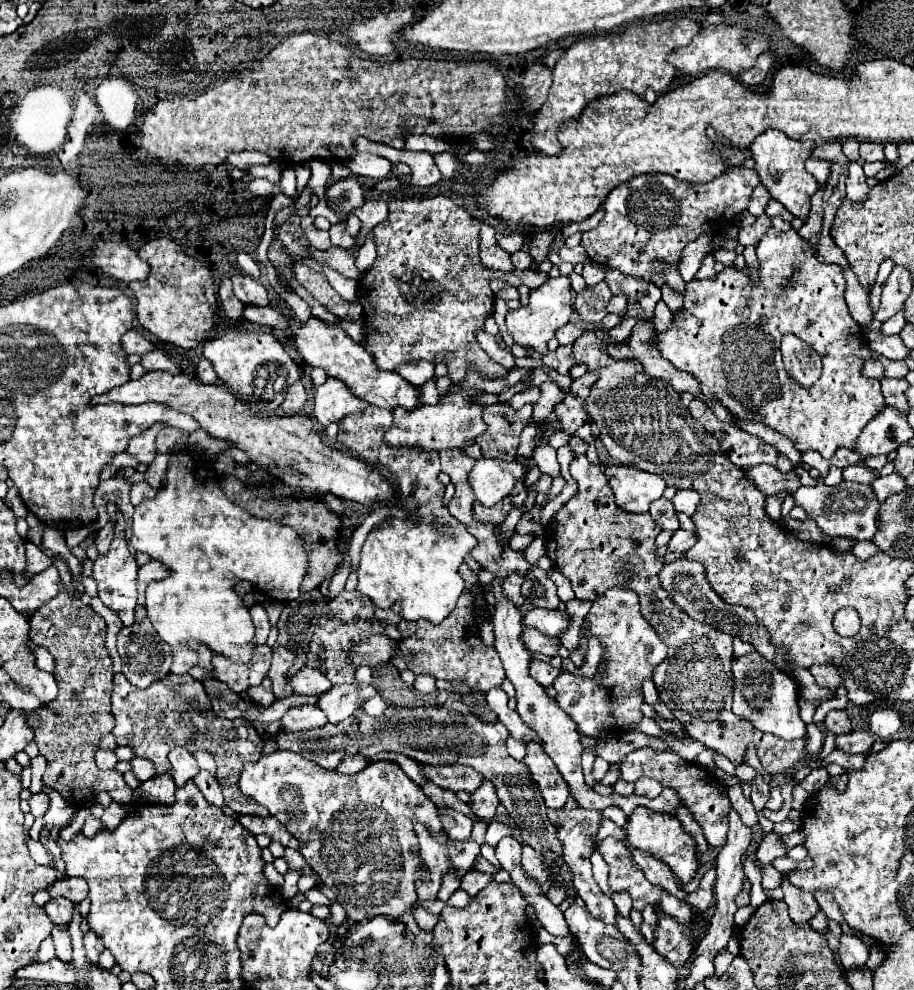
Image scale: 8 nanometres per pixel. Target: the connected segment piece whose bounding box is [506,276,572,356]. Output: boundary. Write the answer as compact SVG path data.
M566 276L548 278L548 282L536 290L530 292L530 304L526 308L516 308L506 314L506 326L514 338L516 344L524 348L532 348L538 354L548 352L548 342L554 338L556 330L570 322L572 316L572 290L570 280Z

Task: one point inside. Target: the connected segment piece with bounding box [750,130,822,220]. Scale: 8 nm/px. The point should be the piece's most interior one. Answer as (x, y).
(779, 161)

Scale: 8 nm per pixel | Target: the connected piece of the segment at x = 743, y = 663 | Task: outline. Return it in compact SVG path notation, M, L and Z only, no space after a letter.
M758 650L734 658L732 674L734 674L734 706L732 706L734 714L748 718L754 728L786 740L796 740L806 734L806 724L798 716L796 684L790 680L788 674L784 674L772 662L768 662Z

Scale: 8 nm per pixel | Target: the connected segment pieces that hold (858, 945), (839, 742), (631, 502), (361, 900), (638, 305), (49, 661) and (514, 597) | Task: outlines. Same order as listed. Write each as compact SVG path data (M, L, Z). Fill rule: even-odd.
M840 934L840 960L850 970L856 964L864 964L870 958L870 946L866 946L858 936L854 934Z
M856 730L836 738L836 746L846 754L864 754L874 742L876 736L870 730Z
M608 466L606 478L618 506L636 514L648 512L650 502L658 500L666 488L666 482L660 476L630 466Z
M294 752L264 754L258 762L248 762L240 776L242 794L266 806L286 830L300 840L300 852L324 884L336 894L338 904L346 910L352 922L362 922L374 916L398 916L406 910L410 894L416 894L416 868L418 868L418 838L414 838L412 824L424 822L442 838L442 822L436 804L414 784L400 766L390 762L372 762L358 774L344 776L336 770L326 770Z
M608 270L604 282L610 286L612 294L626 292L628 296L628 314L638 316L640 320L652 320L652 312L662 298L660 288L654 282L622 274L620 270Z
M38 646L36 652L34 652L34 656L36 656L36 664L38 664L44 672L52 672L52 670L54 670L54 658L52 658L52 654L50 654L46 648Z
M510 574L510 578L504 580L502 584L502 594L508 602L512 602L516 608L520 608L524 604L524 596L520 592L520 586L522 586L524 578L520 574Z

